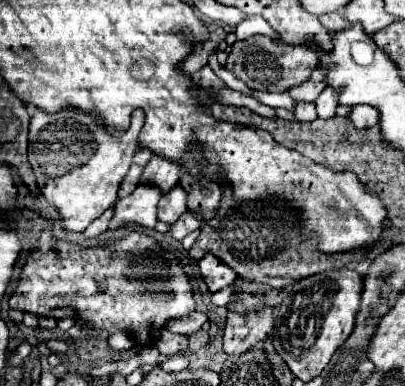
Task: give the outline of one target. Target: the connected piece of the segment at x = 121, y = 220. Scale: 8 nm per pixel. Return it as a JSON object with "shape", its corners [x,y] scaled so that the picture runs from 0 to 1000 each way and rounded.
{"shape":[[[341,479],[331,500],[321,500],[306,516],[291,516],[281,531],[281,562],[272,567],[272,598],[286,598],[306,583],[351,583],[375,593],[385,583],[385,552],[390,552],[390,521],[400,500],[385,484],[370,479]]]}

